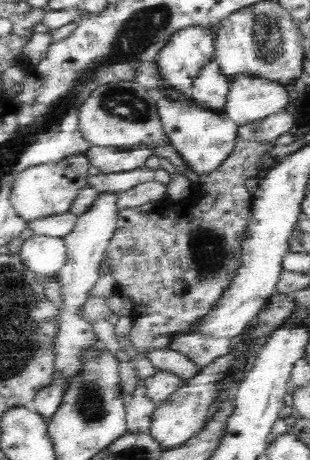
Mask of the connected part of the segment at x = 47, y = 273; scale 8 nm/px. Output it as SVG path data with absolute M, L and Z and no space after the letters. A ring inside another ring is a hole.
M46 236L28 238L18 251L24 267L41 279L54 279L64 265L66 246L63 239Z

